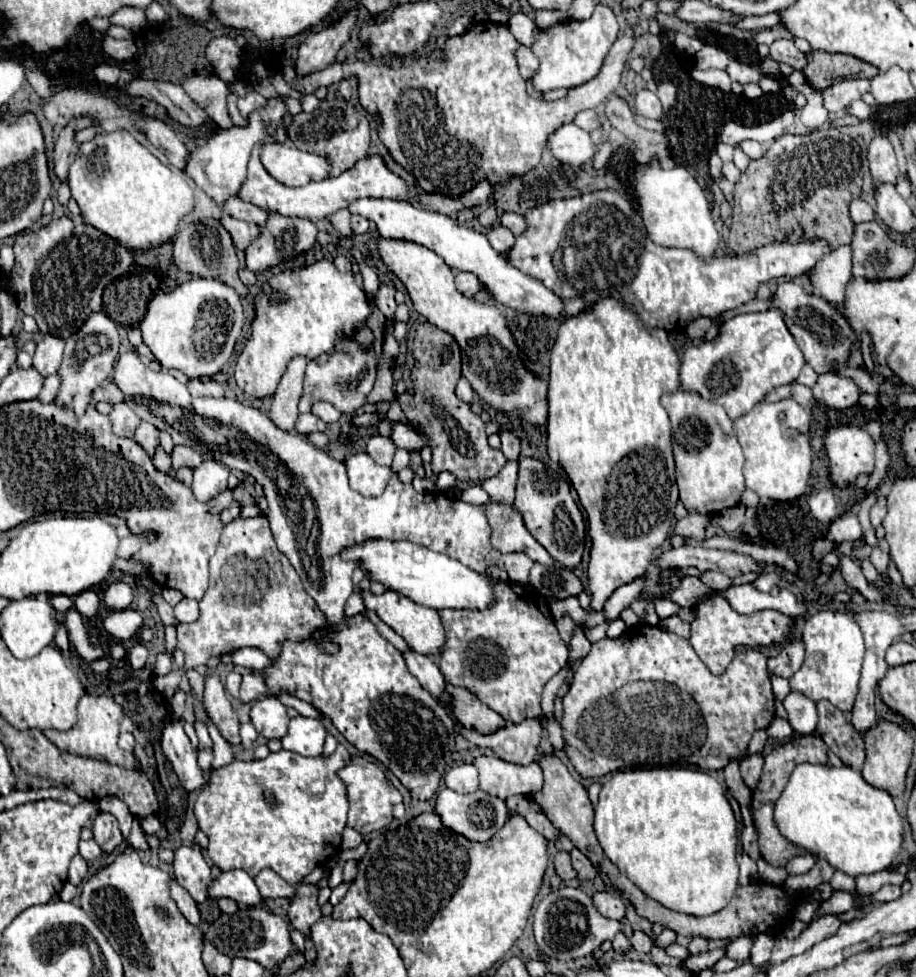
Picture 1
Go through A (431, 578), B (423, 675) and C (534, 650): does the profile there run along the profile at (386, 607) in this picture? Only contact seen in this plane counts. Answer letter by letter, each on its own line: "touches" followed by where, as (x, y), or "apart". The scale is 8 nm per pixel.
A: touches (412, 599)
B: touches (420, 653)
C: touches (444, 631)

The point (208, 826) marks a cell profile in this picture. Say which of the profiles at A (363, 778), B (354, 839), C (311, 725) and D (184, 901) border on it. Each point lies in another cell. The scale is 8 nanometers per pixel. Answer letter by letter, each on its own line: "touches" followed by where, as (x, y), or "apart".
A: touches (345, 789)
B: touches (341, 838)
C: touches (300, 753)
D: apart

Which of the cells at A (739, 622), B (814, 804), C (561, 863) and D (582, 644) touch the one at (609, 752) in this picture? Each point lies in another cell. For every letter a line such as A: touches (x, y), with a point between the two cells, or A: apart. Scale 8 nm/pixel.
A: touches (704, 662)
B: apart
C: apart
D: touches (585, 655)

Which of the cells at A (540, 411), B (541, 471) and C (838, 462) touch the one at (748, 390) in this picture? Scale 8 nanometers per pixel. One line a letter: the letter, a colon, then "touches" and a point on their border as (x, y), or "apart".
A: apart
B: apart
C: apart

